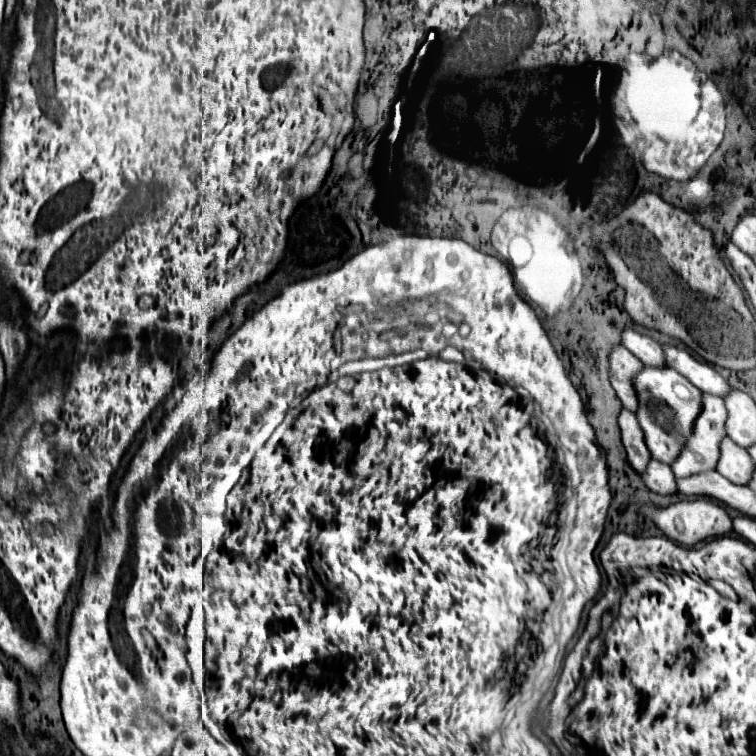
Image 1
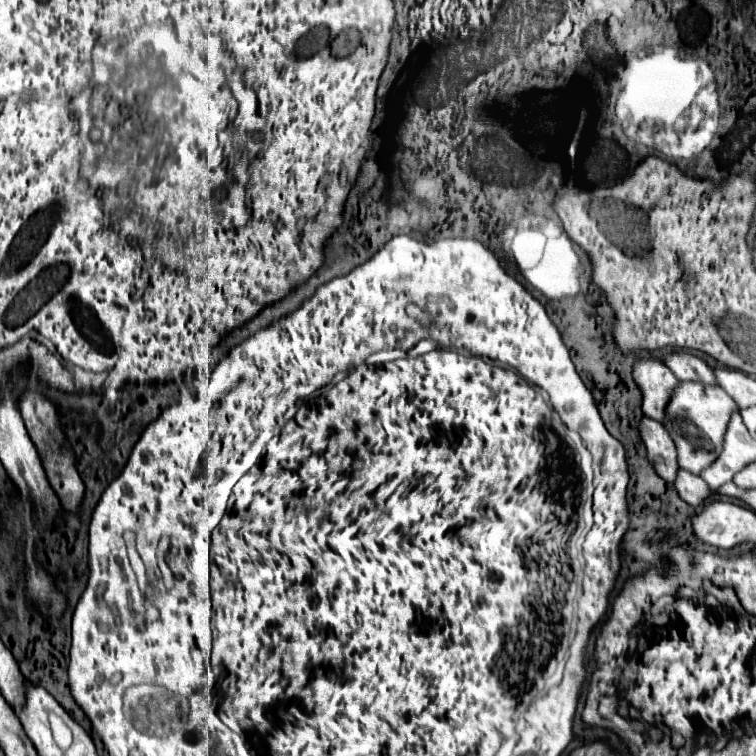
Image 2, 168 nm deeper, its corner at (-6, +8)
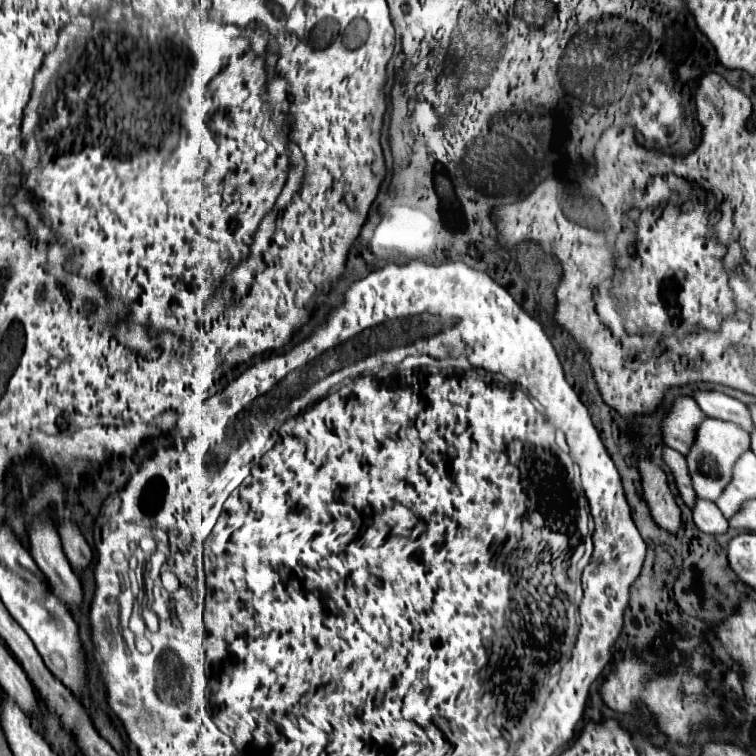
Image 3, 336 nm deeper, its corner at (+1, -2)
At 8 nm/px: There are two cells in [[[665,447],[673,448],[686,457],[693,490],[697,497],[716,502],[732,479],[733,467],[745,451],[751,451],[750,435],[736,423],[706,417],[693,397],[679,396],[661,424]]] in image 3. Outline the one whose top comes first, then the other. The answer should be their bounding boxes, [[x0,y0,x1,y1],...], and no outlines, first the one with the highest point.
[[661,397,706,456],[685,418,751,503]]

